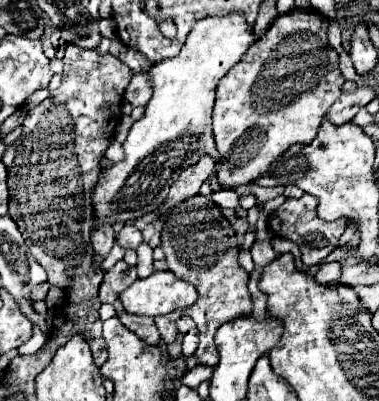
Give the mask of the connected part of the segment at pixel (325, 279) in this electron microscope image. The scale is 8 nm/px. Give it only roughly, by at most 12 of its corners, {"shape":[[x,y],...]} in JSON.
{"shape":[[326,262],[316,274],[320,284],[334,284],[342,274],[340,262]]}

